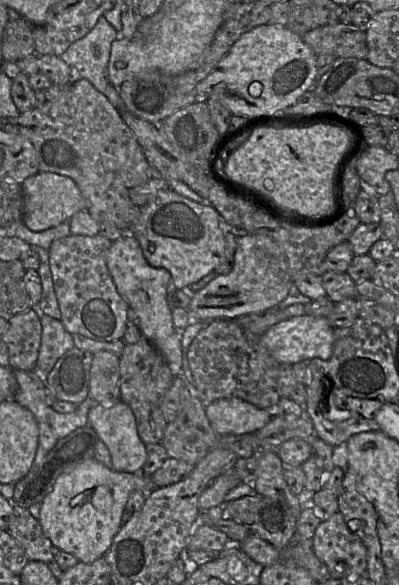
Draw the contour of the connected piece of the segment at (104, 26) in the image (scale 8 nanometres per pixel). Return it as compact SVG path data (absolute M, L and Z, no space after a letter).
M102 16L99 18L95 27L86 36L71 44L60 57L73 68L75 77L84 78L91 82L117 109L121 112L125 112L127 109L119 91L110 83L107 75L111 45L119 38L120 34L121 31L117 32L105 17Z

